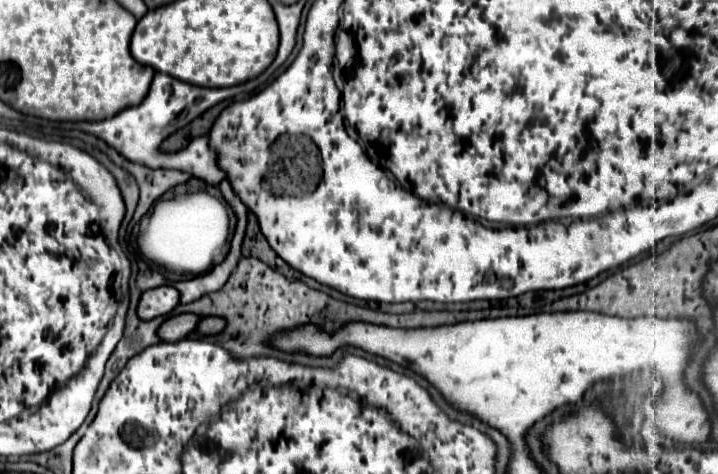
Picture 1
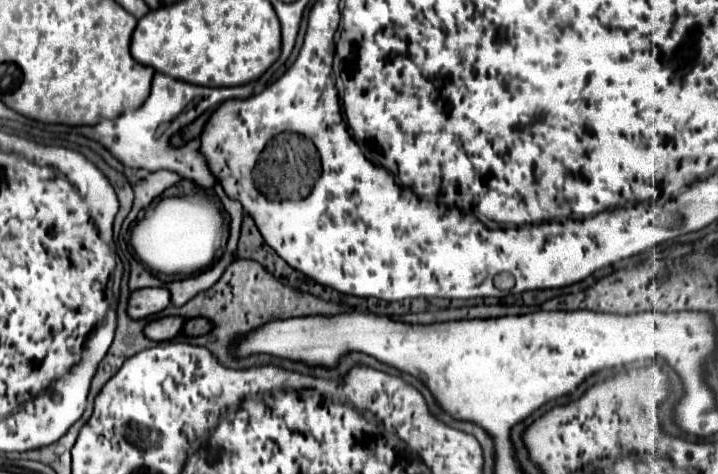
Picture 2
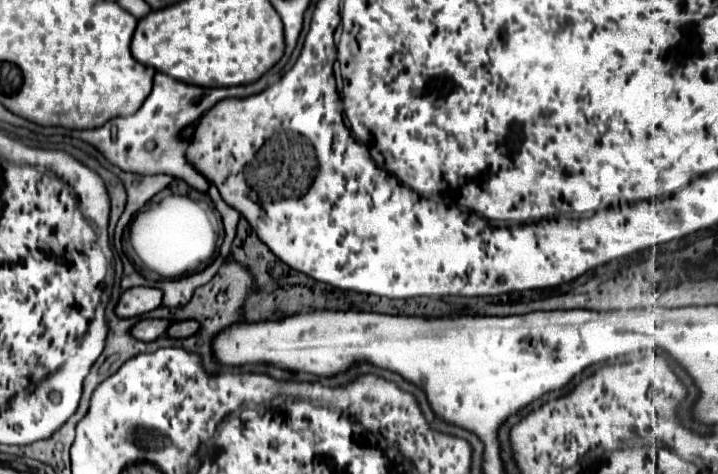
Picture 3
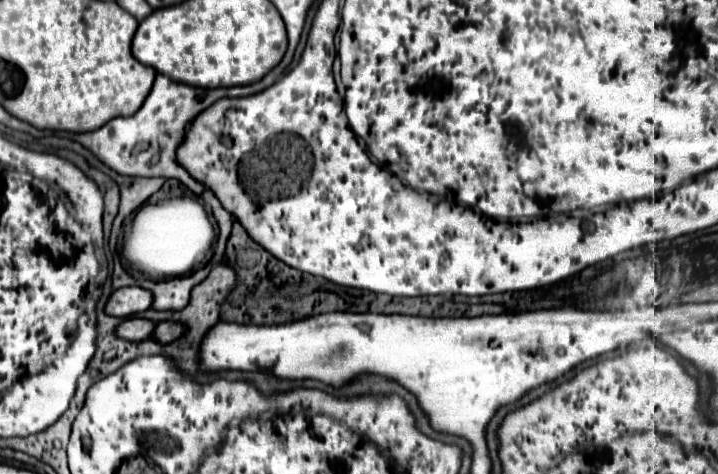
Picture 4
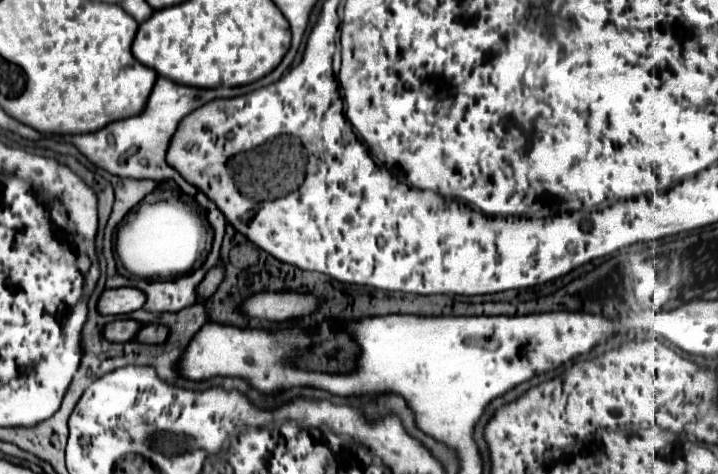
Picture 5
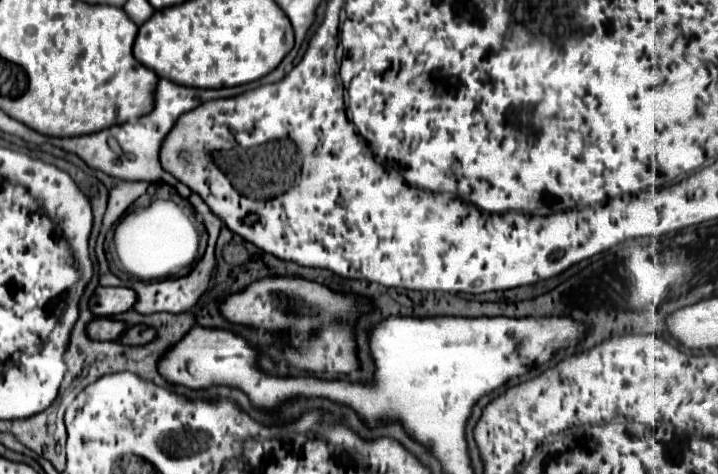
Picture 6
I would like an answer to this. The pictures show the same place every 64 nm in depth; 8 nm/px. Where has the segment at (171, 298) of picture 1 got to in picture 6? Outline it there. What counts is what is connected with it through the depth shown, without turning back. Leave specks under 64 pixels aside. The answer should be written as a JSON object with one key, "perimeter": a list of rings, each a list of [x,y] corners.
{"perimeter":[[[98,286],[88,300],[88,308],[96,316],[114,316],[134,306],[134,290]]]}

